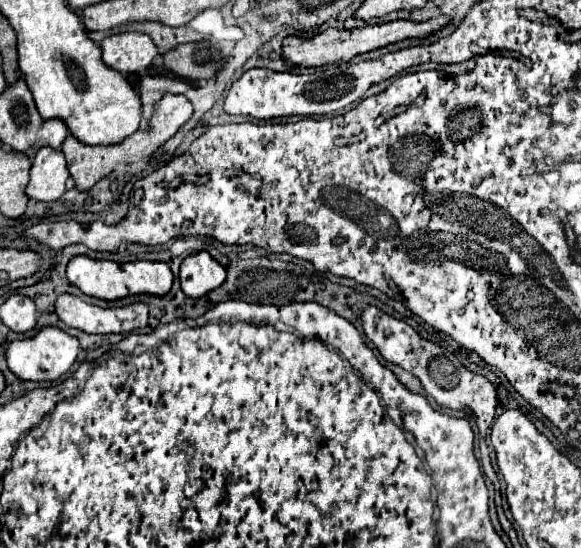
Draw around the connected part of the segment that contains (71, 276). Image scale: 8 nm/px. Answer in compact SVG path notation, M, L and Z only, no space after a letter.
M76 256L68 264L68 280L78 286L86 296L102 298L102 300L120 300L134 294L152 294L166 296L172 288L174 274L164 262L110 262L110 260L92 260L88 256Z

